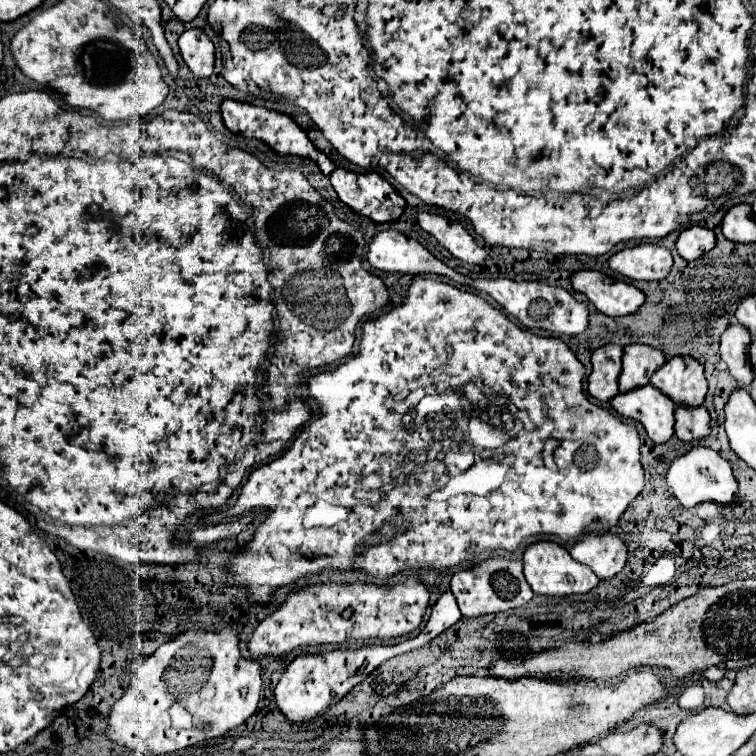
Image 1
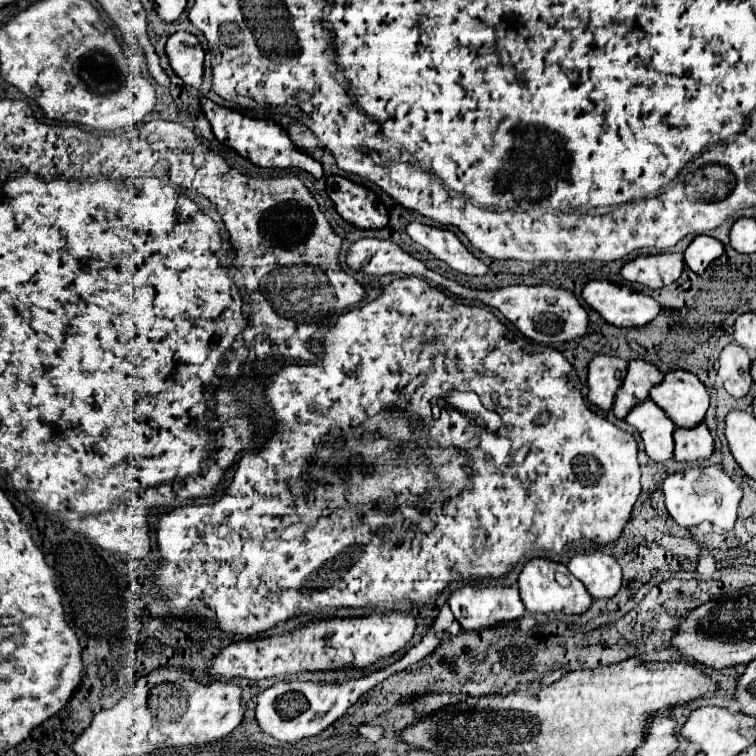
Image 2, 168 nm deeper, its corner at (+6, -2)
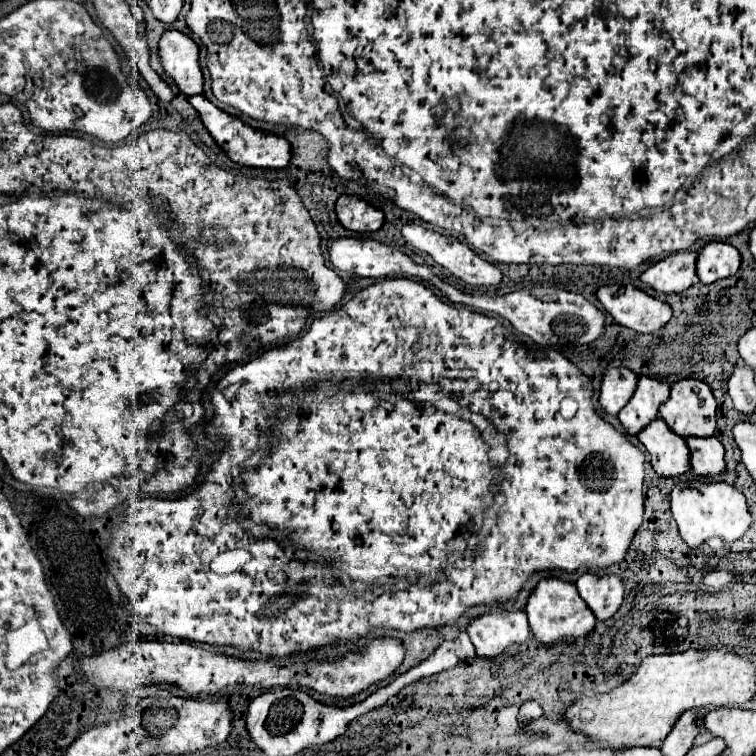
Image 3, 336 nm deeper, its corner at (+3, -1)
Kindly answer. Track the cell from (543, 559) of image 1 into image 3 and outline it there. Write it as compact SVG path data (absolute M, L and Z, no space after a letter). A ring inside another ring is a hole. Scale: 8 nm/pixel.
M544 577L538 581L538 585L532 589L528 597L526 615L530 621L532 633L540 643L554 643L560 639L584 637L594 629L594 623L596 623L594 613L590 611L586 601L580 597L576 585L562 581L558 577Z

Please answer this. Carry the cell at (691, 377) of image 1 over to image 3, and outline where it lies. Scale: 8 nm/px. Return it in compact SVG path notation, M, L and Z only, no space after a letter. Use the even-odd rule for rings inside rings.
M680 379L672 383L672 393L668 401L660 405L660 417L668 423L674 433L682 437L710 437L716 427L716 399L710 387L698 379Z

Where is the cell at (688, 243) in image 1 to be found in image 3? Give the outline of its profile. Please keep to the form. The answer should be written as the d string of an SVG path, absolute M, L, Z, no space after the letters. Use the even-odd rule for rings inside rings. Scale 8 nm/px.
M710 241L706 243L696 261L696 275L702 283L714 283L716 279L730 277L740 267L740 253L724 243L724 241Z

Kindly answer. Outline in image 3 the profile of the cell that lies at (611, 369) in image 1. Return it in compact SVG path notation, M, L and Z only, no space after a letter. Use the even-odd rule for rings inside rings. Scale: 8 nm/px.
M610 367L604 371L600 387L600 405L608 415L618 415L618 411L628 403L636 389L638 377L626 367Z

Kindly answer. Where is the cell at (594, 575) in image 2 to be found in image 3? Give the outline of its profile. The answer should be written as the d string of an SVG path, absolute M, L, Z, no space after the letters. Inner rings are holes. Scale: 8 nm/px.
M584 573L578 577L576 587L580 597L594 611L598 621L612 617L618 611L624 597L624 585L618 575L598 577L594 573Z

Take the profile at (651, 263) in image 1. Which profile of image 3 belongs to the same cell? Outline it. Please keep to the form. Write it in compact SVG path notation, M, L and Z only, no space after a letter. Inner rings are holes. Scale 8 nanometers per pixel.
M680 251L660 259L658 263L650 265L642 275L640 281L650 285L654 291L660 293L680 293L690 285L698 283L696 277L696 253L694 251Z

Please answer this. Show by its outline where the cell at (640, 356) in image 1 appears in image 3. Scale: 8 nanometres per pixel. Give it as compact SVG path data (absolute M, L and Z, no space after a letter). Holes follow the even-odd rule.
M640 375L638 387L636 387L632 399L618 413L618 419L624 425L626 433L636 435L650 421L654 421L658 417L660 403L664 403L668 399L668 395L670 395L670 385L666 381Z

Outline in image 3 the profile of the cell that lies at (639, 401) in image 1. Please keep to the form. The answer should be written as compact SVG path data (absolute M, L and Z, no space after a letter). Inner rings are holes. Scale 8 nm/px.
M654 419L640 433L638 439L644 443L652 457L652 467L660 477L676 477L690 469L688 447L682 437L678 437L664 419Z

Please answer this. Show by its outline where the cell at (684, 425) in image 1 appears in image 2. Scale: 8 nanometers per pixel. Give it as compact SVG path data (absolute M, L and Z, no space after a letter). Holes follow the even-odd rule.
M705 424L697 428L677 428L675 430L675 460L677 462L695 462L699 458L709 458L713 454L713 436Z

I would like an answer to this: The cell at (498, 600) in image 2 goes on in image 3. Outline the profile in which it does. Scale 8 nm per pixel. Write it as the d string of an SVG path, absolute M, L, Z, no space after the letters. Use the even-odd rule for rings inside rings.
M494 605L486 613L474 617L466 633L480 657L496 657L512 643L524 643L530 637L530 625L524 609L506 609Z

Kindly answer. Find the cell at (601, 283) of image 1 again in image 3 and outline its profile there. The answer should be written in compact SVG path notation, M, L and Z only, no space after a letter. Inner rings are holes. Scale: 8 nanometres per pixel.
M604 285L596 291L596 299L618 325L636 333L654 333L672 317L672 307L668 303L646 295L634 285Z

